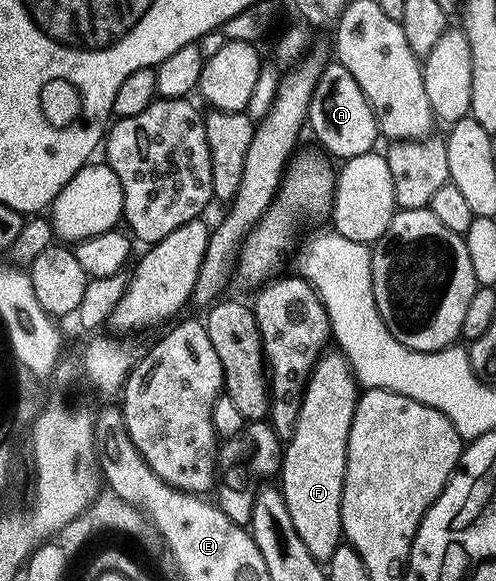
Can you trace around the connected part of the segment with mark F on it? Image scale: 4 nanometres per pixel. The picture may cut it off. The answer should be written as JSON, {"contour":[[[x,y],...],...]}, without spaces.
{"contour":[[[336,355],[335,358],[324,356],[322,360],[316,364],[311,370],[311,376],[305,382],[303,390],[303,401],[299,404],[299,418],[295,424],[293,435],[286,442],[285,448],[281,453],[281,476],[283,475],[283,485],[281,484],[281,492],[285,499],[285,507],[289,511],[289,519],[293,519],[293,527],[297,531],[297,536],[301,539],[301,543],[305,543],[306,550],[309,555],[313,555],[313,559],[320,563],[327,562],[333,555],[333,551],[337,551],[337,547],[344,540],[343,524],[341,523],[341,495],[343,494],[343,480],[345,479],[345,463],[347,462],[347,440],[349,439],[349,431],[353,423],[353,415],[355,414],[355,403],[357,400],[357,382],[344,358]]]}

